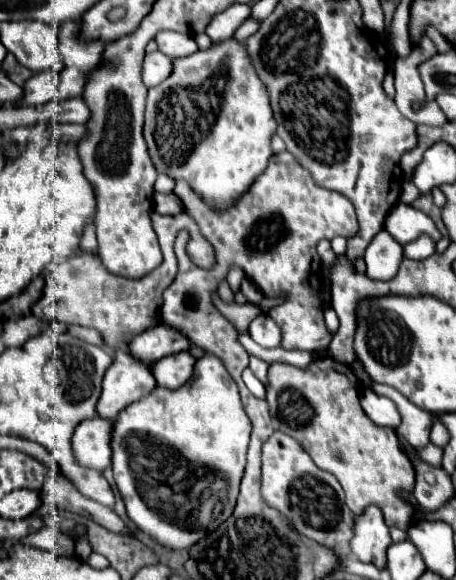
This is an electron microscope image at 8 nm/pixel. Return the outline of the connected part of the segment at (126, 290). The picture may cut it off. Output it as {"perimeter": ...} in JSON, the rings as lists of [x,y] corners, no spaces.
{"perimeter":[[[151,211],[151,223],[163,251],[163,263],[159,271],[151,271],[143,279],[125,279],[119,275],[111,275],[111,271],[105,271],[105,267],[97,263],[95,253],[73,255],[69,261],[55,263],[55,267],[49,267],[49,271],[45,273],[45,289],[41,299],[33,305],[33,315],[43,321],[49,319],[67,325],[93,327],[103,335],[107,347],[117,347],[129,337],[139,335],[153,325],[159,325],[159,307],[163,303],[163,291],[169,287],[169,283],[173,283],[177,275],[177,257],[173,253],[173,241],[177,237],[177,231],[191,231],[197,229],[197,225],[187,213],[159,215],[157,211]]]}

